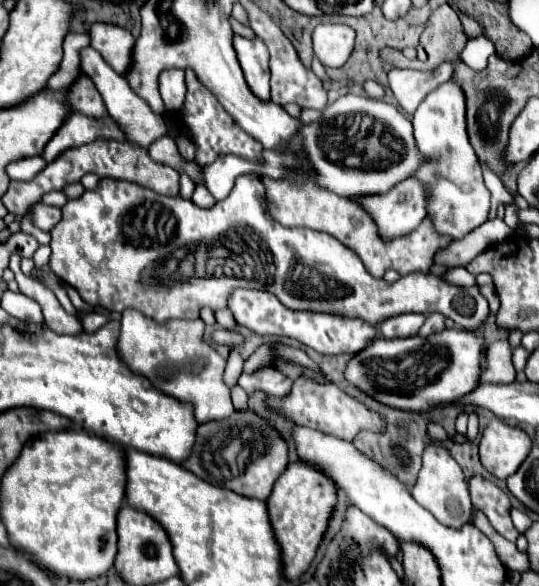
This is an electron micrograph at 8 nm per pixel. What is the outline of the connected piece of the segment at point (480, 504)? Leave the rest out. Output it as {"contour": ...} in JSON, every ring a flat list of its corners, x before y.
{"contour":[[480,475,472,476,470,479,470,495,472,495,472,503,474,507,482,509,490,521,490,525,508,541,516,541,520,537,520,533,516,531,516,527,512,525,510,519,510,499,508,495,492,483,486,481]]}

